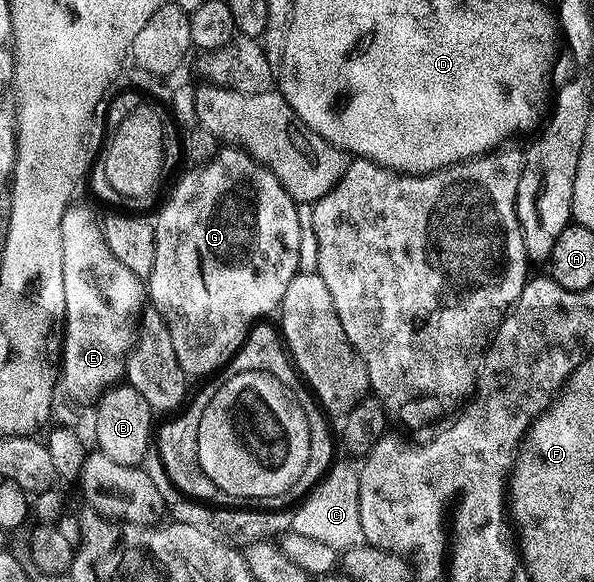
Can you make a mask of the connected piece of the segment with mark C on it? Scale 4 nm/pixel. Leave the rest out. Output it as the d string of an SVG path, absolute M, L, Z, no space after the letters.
M331 464L330 471L322 477L311 492L293 509L293 532L305 534L316 542L325 542L328 546L345 550L360 548L366 544L364 526L360 526L360 486L358 468L355 465Z

